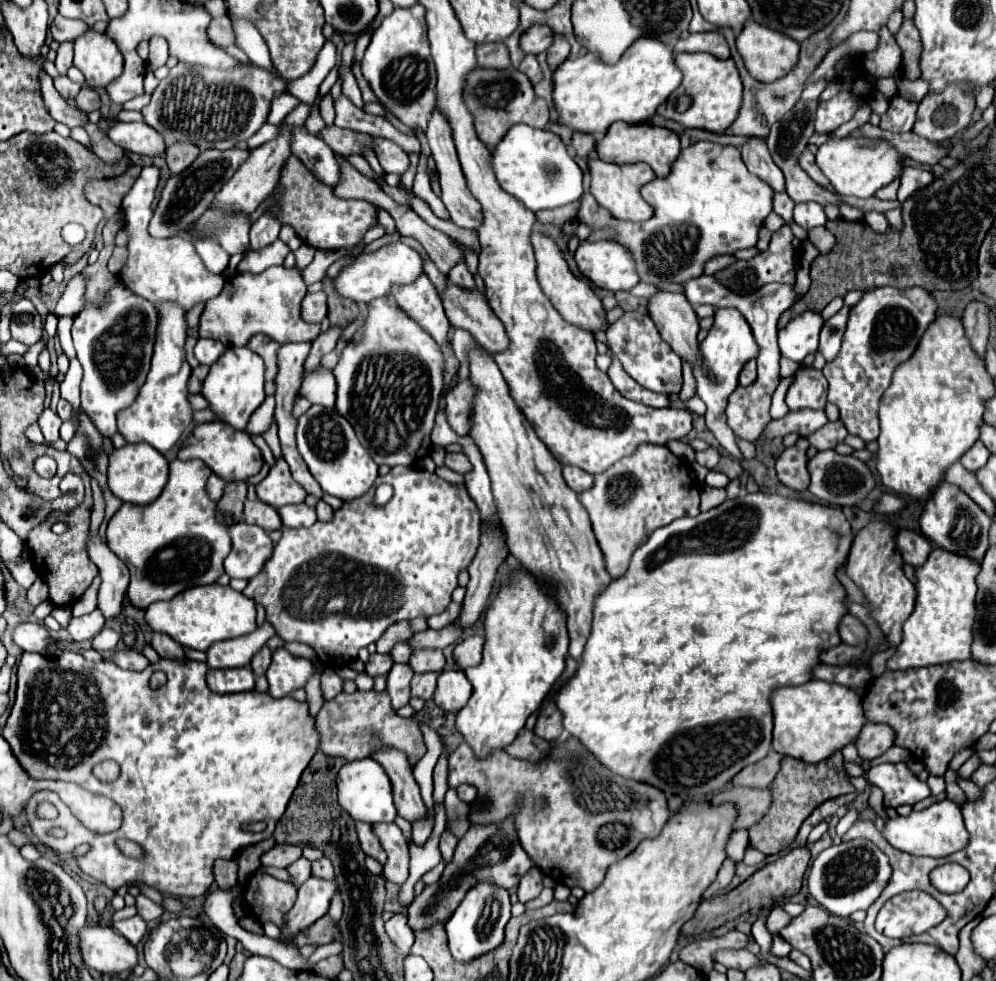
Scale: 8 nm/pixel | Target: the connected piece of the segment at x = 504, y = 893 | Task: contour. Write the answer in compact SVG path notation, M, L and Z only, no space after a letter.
M480 881L464 895L460 907L452 913L450 921L446 923L450 951L456 959L468 961L480 957L482 953L496 949L504 941L504 925L510 919L510 897L508 889L502 889L494 883Z

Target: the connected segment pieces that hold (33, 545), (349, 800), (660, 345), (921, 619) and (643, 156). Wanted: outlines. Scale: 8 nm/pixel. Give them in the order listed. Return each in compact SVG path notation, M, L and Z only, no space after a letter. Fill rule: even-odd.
M86 479L86 497L84 503L80 507L76 507L70 513L62 513L62 511L52 511L44 523L40 523L40 527L34 527L28 535L28 547L32 549L32 559L40 571L40 577L48 583L50 587L50 601L54 605L70 605L72 601L80 599L84 595L84 591L90 587L92 579L98 575L98 567L90 561L88 557L88 525L90 525L90 511L92 511L92 489L90 489L90 481ZM56 521L66 521L70 527L66 533L62 535L54 535L50 531L52 523Z
M356 759L356 761L346 763L336 775L336 787L338 787L340 807L344 811L348 811L354 821L364 821L364 823L386 821L386 823L392 823L396 819L396 807L392 801L390 779L378 761Z
M628 311L624 317L620 317L616 323L612 323L606 331L608 347L610 351L620 359L626 373L636 379L640 385L656 391L656 393L668 393L676 395L682 387L682 361L680 357L670 349L668 343L662 341L656 325L652 319L638 311Z
M936 547L924 567L916 569L918 577L918 597L912 615L902 627L902 643L898 645L892 659L886 667L910 669L910 667L928 667L938 663L964 661L972 657L970 645L974 635L974 615L976 615L976 575L980 573L980 563L946 549Z
M616 121L608 127L606 135L602 141L598 141L598 155L602 161L608 163L638 163L644 161L652 167L656 177L666 177L670 173L670 165L676 161L680 155L680 139L674 131L656 127L650 123L640 123L640 125L630 125L624 121Z

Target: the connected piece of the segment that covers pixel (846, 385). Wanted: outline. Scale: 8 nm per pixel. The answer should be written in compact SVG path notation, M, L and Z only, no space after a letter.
M876 287L852 307L842 349L834 361L826 363L824 377L828 379L828 403L840 409L840 419L848 433L864 441L878 439L878 403L888 389L896 365L906 361L920 343L920 337L936 317L936 301L922 287L896 289Z

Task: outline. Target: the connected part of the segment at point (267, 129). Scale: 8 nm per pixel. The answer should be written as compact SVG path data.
M264 123L250 139L248 139L248 145L250 145L250 149L254 149L254 147L260 147L264 141L270 141L272 137L276 137L276 133L278 133L278 127L276 125L270 125L270 123Z

